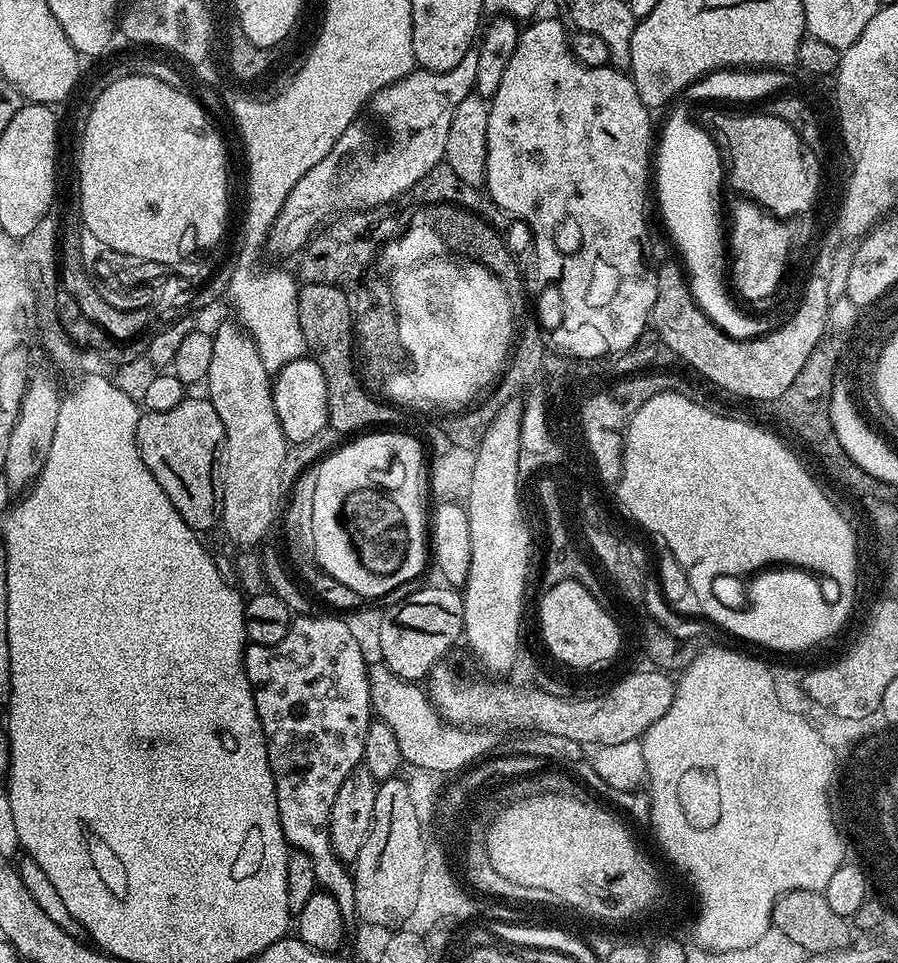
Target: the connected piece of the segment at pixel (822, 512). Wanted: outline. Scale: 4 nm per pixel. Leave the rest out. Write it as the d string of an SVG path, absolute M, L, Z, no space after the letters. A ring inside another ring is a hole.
M662 390L650 402L646 402L632 415L623 434L623 460L621 462L620 483L617 485L614 496L620 499L620 504L645 528L645 533L663 532L665 540L675 549L676 556L683 561L685 572L692 572L696 564L708 564L708 580L716 572L745 572L750 568L763 568L769 560L797 560L798 558L838 558L838 574L836 579L841 583L851 585L852 582L852 538L848 534L848 528L840 516L836 515L828 501L816 491L812 481L801 471L792 455L784 451L776 440L765 436L754 428L746 426L746 422L736 421L734 418L719 416L703 405L696 403L688 394L683 392L668 392Z

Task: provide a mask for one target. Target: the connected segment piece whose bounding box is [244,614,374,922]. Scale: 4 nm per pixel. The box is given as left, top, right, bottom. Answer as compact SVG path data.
M300 614L295 617L282 642L274 642L274 646L262 646L261 644L249 643L244 650L244 672L248 676L248 681L252 687L252 697L254 706L258 710L260 725L264 731L264 737L268 743L268 761L270 770L274 778L276 787L276 801L278 802L278 818L282 826L282 834L288 839L289 845L295 851L306 854L310 858L311 865L314 866L314 878L319 891L329 892L338 902L338 910L342 910L342 918L348 922L356 916L356 903L354 902L354 872L345 861L334 854L332 843L330 842L330 806L334 806L334 797L338 794L338 789L342 787L342 782L346 782L346 774L350 774L355 768L361 767L366 750L366 734L368 728L374 719L372 711L372 699L370 698L370 688L368 686L369 661L364 661L364 652L360 649L360 640L352 633L352 628L344 620L339 620L339 615L328 614L332 616L312 616L313 614Z

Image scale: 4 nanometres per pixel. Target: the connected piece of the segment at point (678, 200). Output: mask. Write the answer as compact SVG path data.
M676 112L668 121L664 124L664 133L659 133L658 136L658 151L654 156L654 192L660 195L660 212L664 215L664 224L668 227L668 232L672 235L672 240L676 243L676 248L680 251L679 259L682 261L683 267L686 269L686 279L692 289L692 297L696 299L696 303L700 305L700 309L708 315L709 320L716 323L717 329L725 332L728 336L733 336L735 340L755 340L756 337L764 335L769 331L770 324L767 324L764 320L759 320L756 316L747 316L744 312L739 312L738 309L732 305L730 297L724 295L724 280L726 284L726 228L720 225L720 187L726 184L726 164L722 159L722 152L716 149L716 144L699 128L696 124L691 124L682 113Z

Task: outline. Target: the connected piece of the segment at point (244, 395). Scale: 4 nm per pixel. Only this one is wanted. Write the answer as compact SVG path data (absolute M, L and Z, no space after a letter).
M233 322L222 325L214 332L212 345L214 354L211 355L210 370L206 377L208 384L207 399L210 400L218 418L222 419L224 442L222 445L222 510L220 519L222 529L233 540L236 546L248 546L248 522L265 528L271 533L274 522L278 520L282 503L279 500L278 484L282 474L282 458L286 458L289 448L287 438L284 436L281 423L278 422L277 412L274 410L271 391L270 373L258 354L257 346L251 336Z

